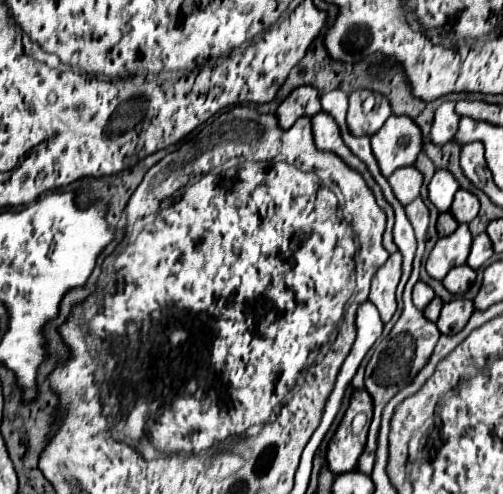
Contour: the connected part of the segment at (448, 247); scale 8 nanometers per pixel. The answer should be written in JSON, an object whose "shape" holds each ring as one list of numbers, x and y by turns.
{"shape":[[460,224,454,234,440,238,436,242,434,250,426,260,428,274,436,280,442,280,454,266,466,264,470,246,472,246,472,234,468,230,468,224]]}

